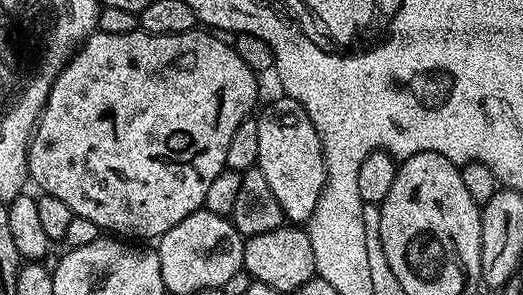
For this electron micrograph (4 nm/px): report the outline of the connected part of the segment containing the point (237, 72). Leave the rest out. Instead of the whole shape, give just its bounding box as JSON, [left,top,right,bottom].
[29,30,259,242]

